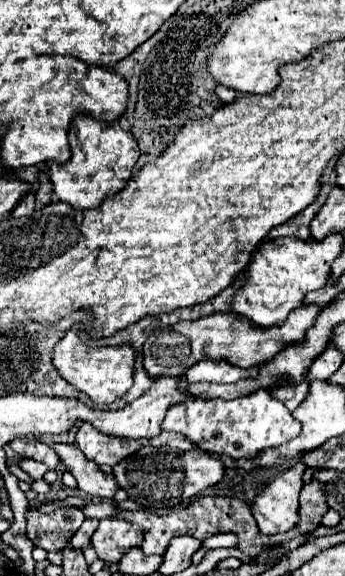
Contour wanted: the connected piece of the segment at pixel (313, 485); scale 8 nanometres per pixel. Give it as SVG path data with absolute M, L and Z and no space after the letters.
M311 481L301 489L299 497L299 525L297 529L289 531L289 537L297 537L299 533L311 533L321 525L323 515L329 511L325 489L319 481Z

